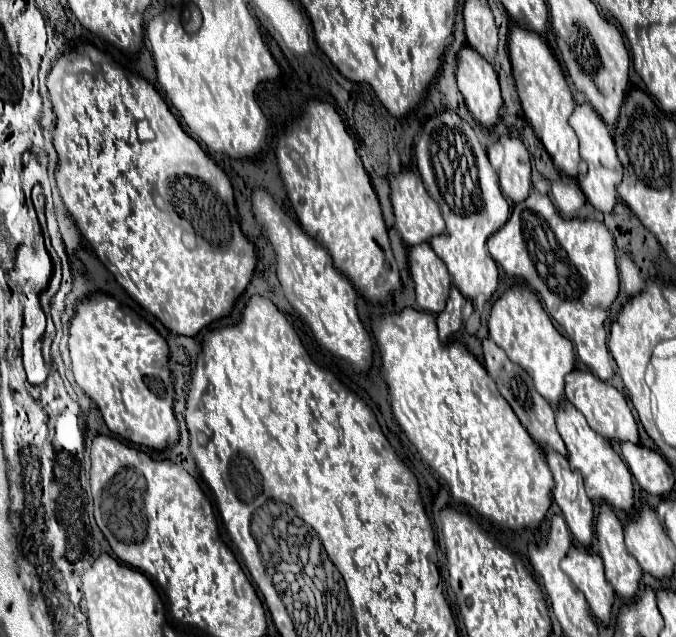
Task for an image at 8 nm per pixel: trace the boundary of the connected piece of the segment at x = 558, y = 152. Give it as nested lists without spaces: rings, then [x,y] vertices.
[[[513,25],[509,31],[509,59],[513,65],[513,79],[523,105],[523,113],[531,123],[535,135],[545,145],[555,167],[559,167],[569,177],[577,177],[579,171],[583,171],[583,163],[579,157],[579,139],[569,125],[575,101],[557,59],[539,33],[519,25]]]

